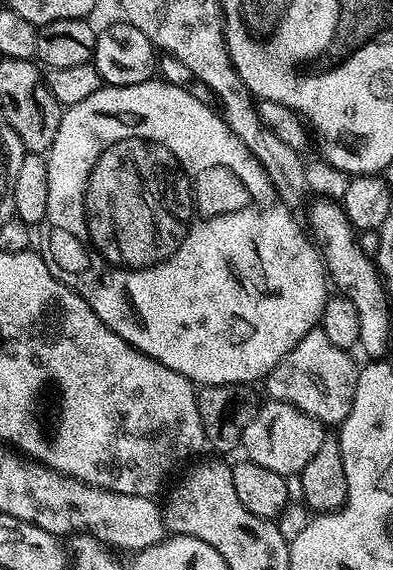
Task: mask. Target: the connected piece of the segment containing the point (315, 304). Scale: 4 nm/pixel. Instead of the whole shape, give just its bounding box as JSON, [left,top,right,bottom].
[45,81,328,386]

